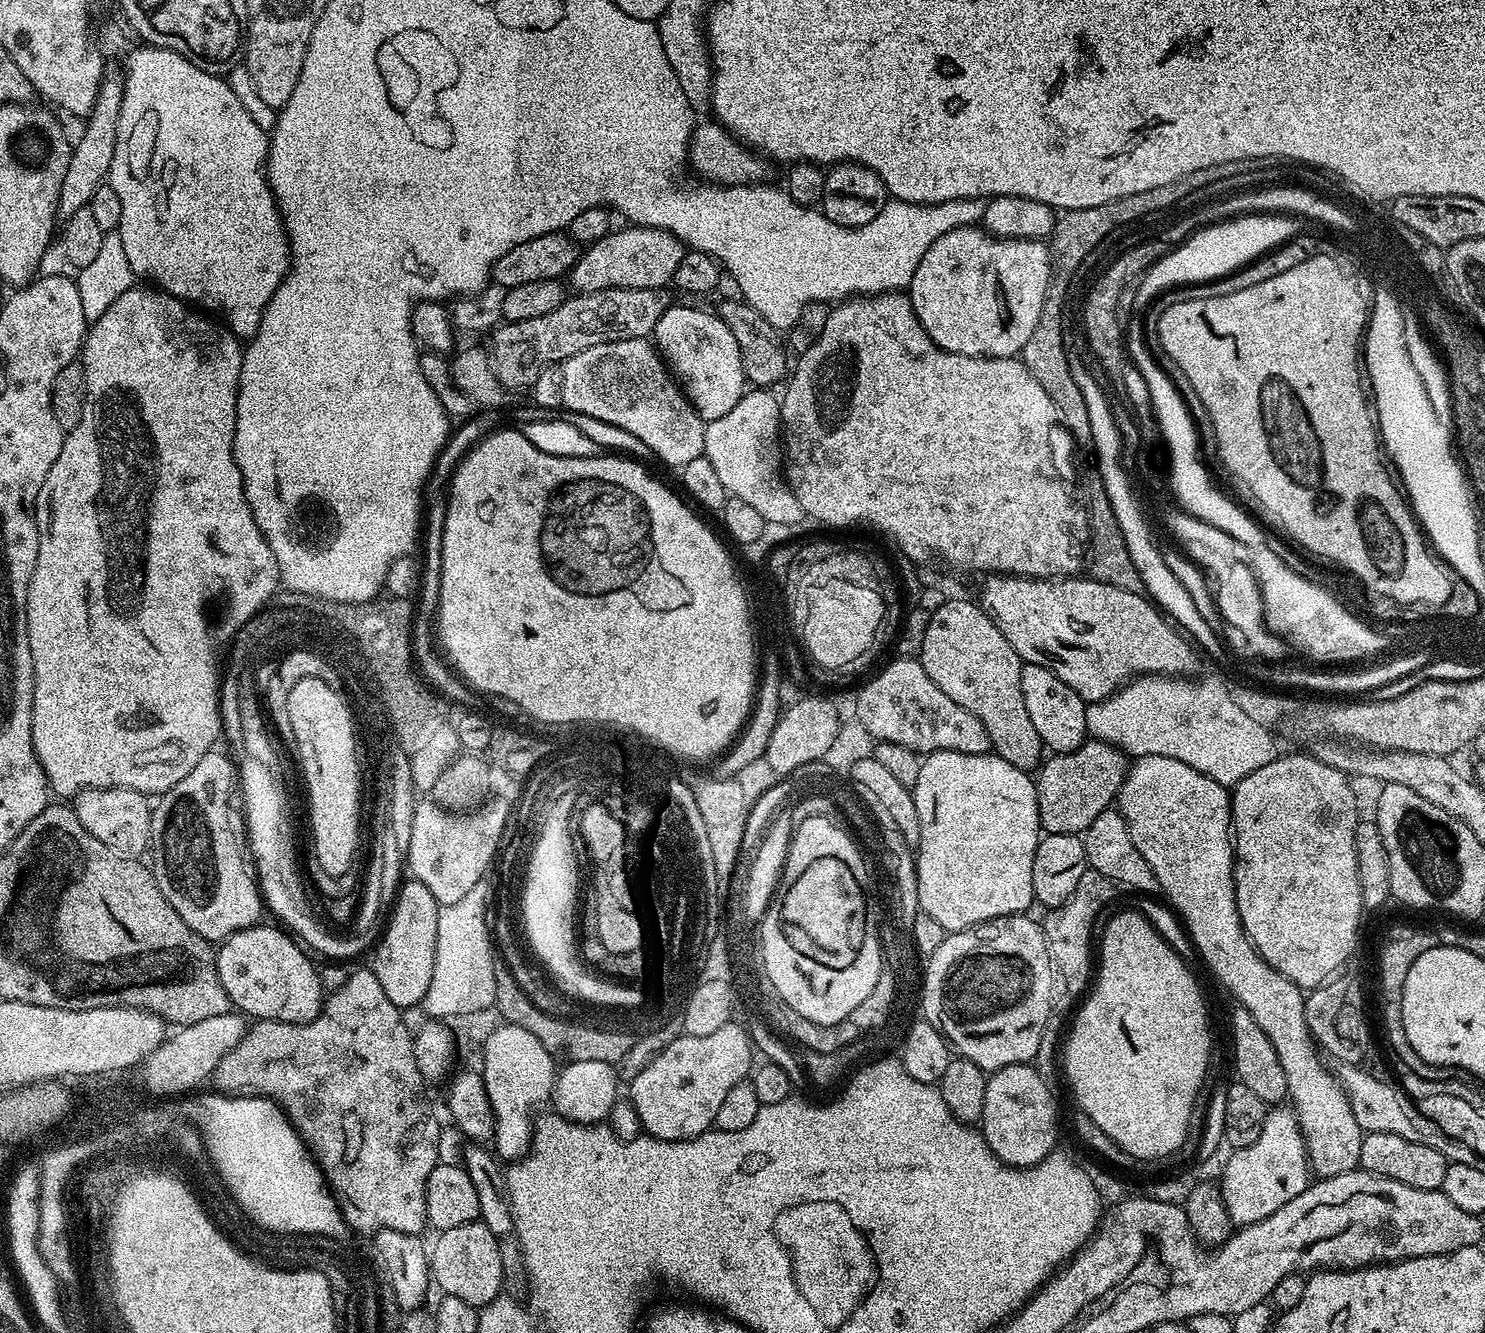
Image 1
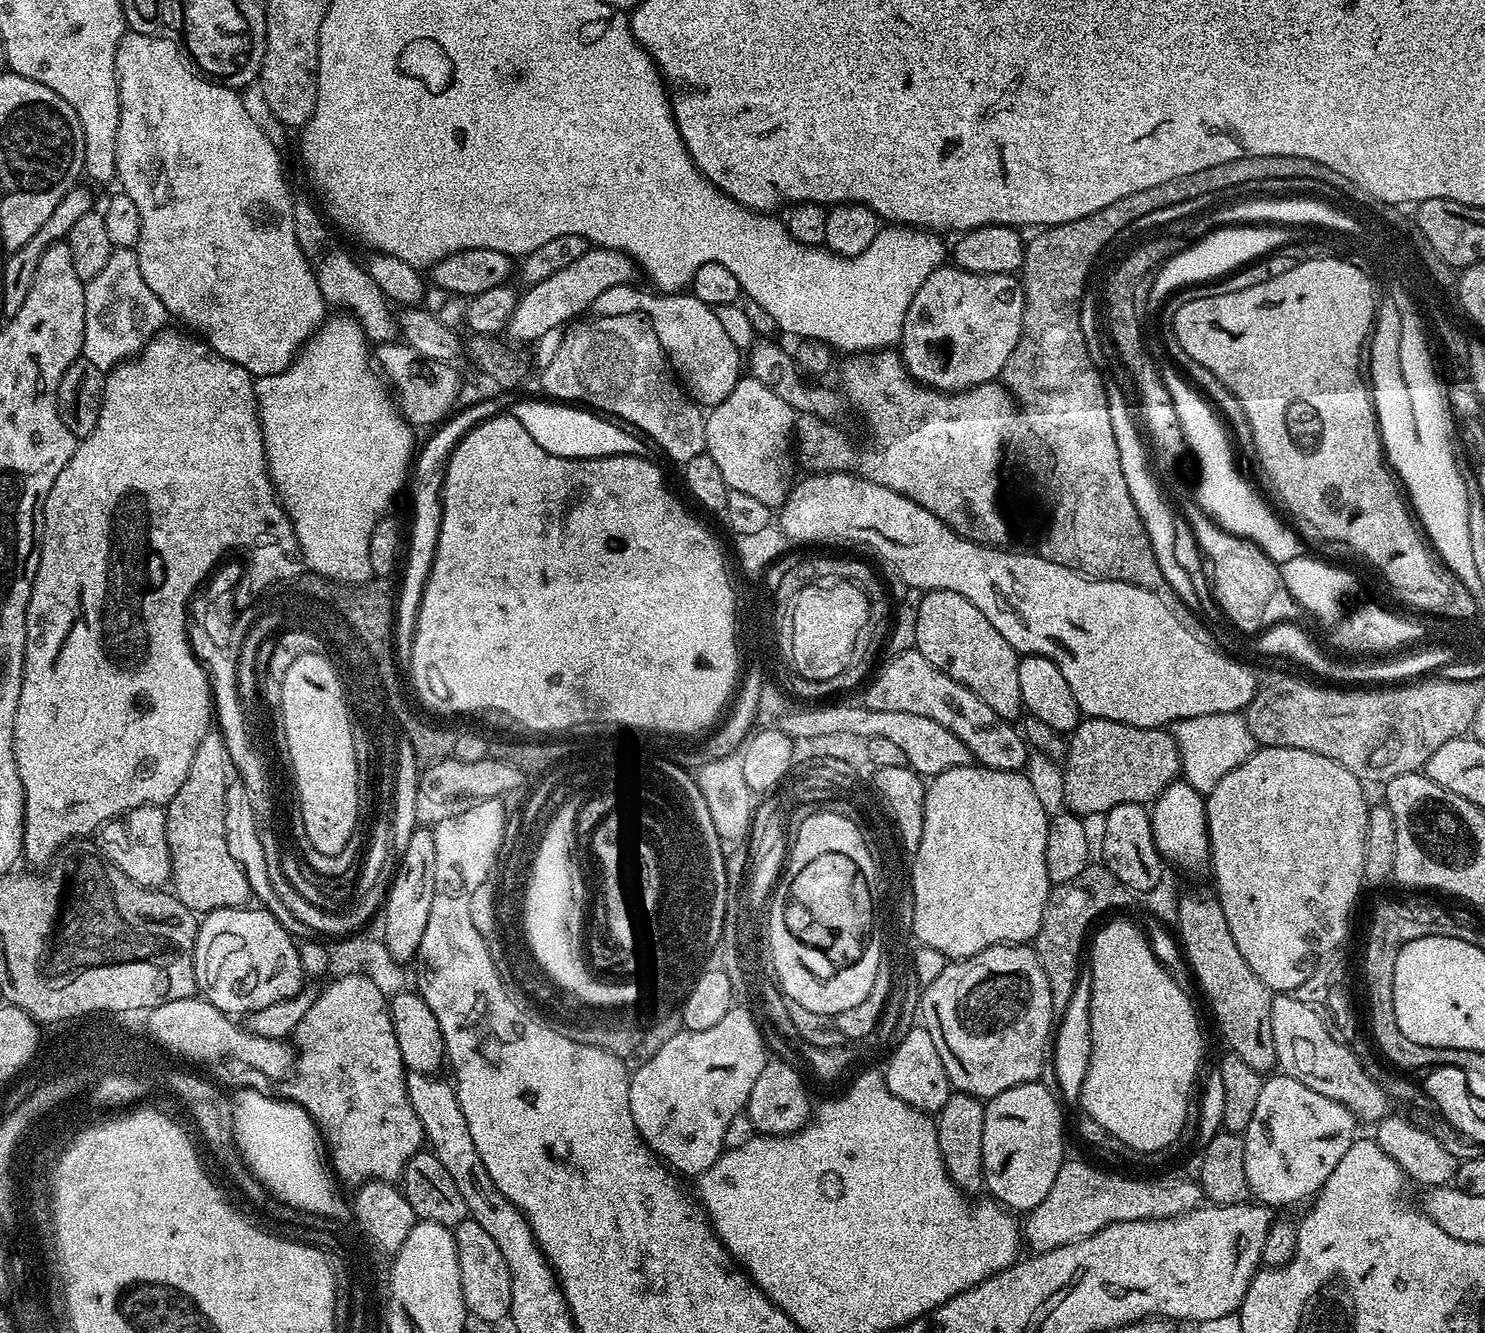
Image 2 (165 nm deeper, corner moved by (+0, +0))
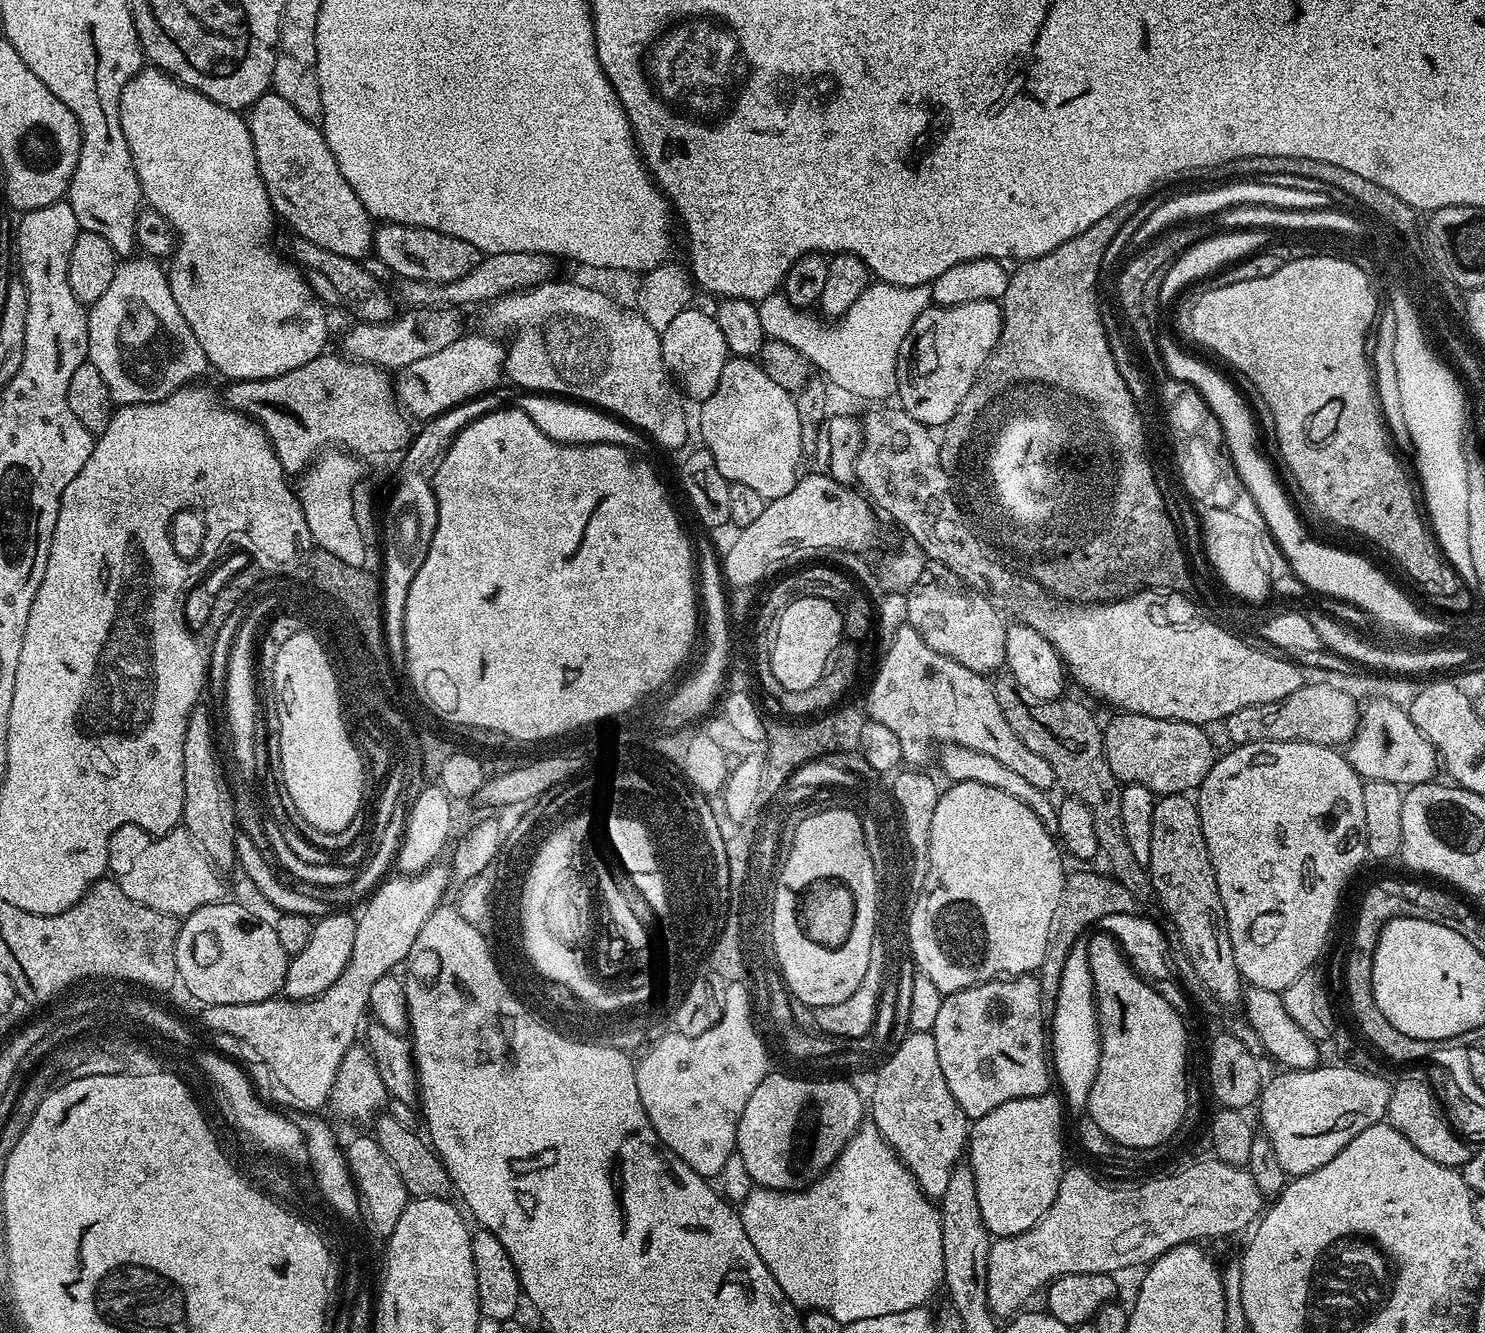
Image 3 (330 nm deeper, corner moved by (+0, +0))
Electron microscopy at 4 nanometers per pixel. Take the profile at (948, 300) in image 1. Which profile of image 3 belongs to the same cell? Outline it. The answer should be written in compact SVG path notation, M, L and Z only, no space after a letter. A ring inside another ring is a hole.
M994 300L962 302L945 308L933 306L922 310L922 314L914 318L914 326L910 326L910 334L906 334L906 342L902 342L898 350L896 396L899 407L930 429L948 424L950 418L954 418L954 410L962 406L962 398L966 398L970 386L974 386L974 378L978 378L982 366L990 358L1001 330L1002 308Z

